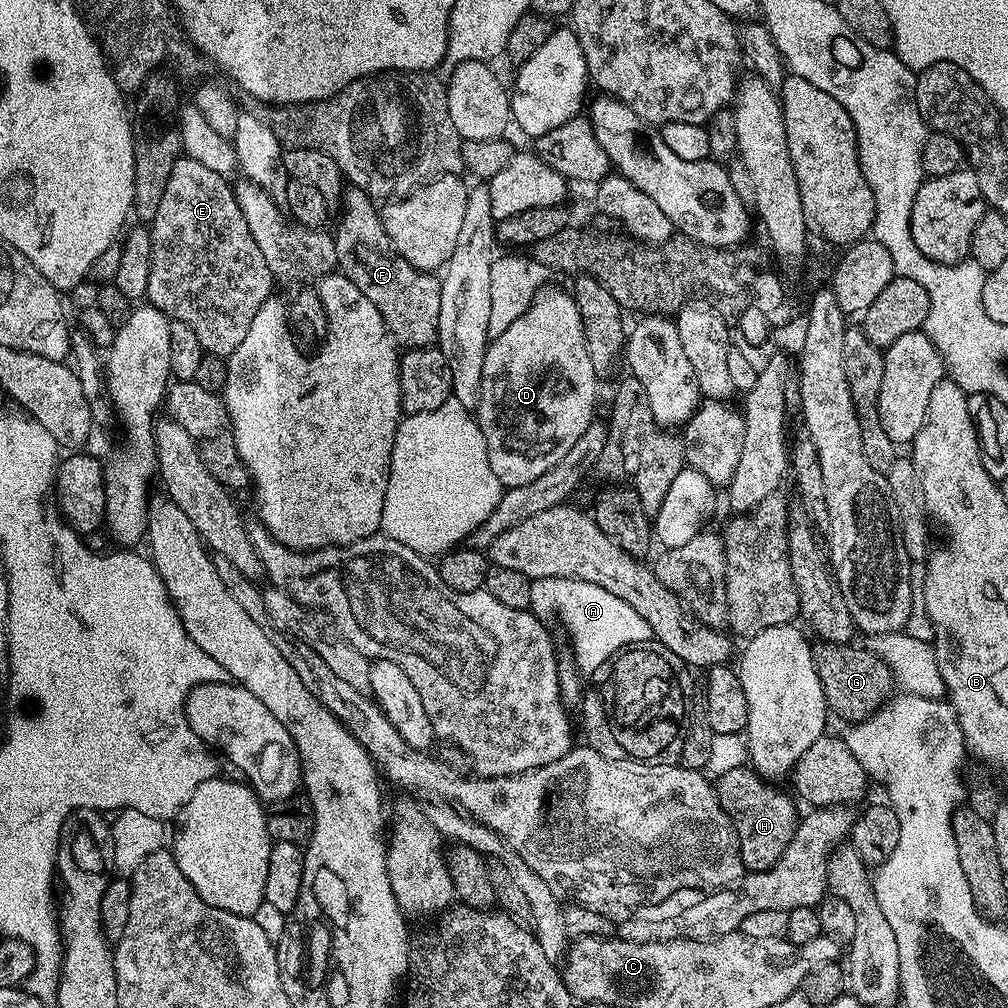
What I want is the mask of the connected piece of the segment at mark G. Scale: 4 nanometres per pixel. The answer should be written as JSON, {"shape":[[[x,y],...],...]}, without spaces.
{"shape":[[[823,642],[817,643],[814,648],[816,657],[816,669],[818,670],[818,678],[824,687],[826,694],[826,702],[829,709],[833,713],[836,712],[842,719],[847,722],[857,722],[867,719],[881,707],[887,704],[894,696],[894,681],[892,671],[886,666],[886,662],[882,662],[875,652],[868,651],[867,647],[852,648],[848,644],[826,644]]]}

